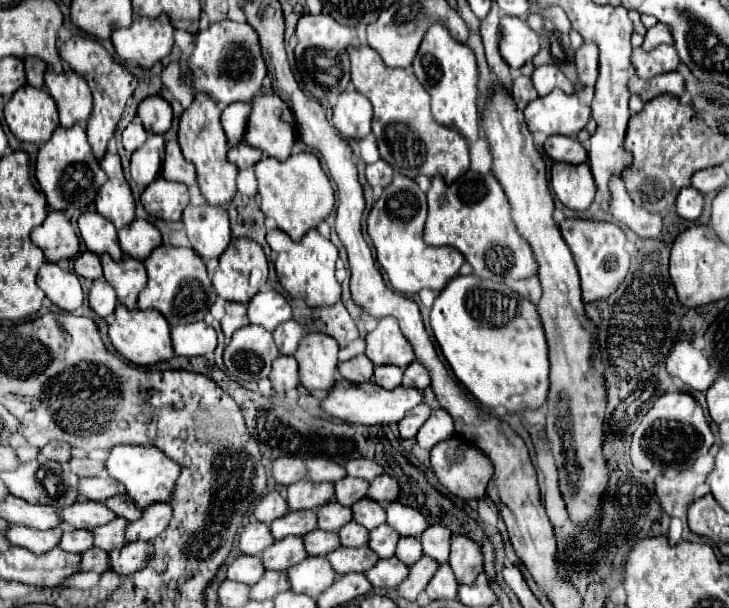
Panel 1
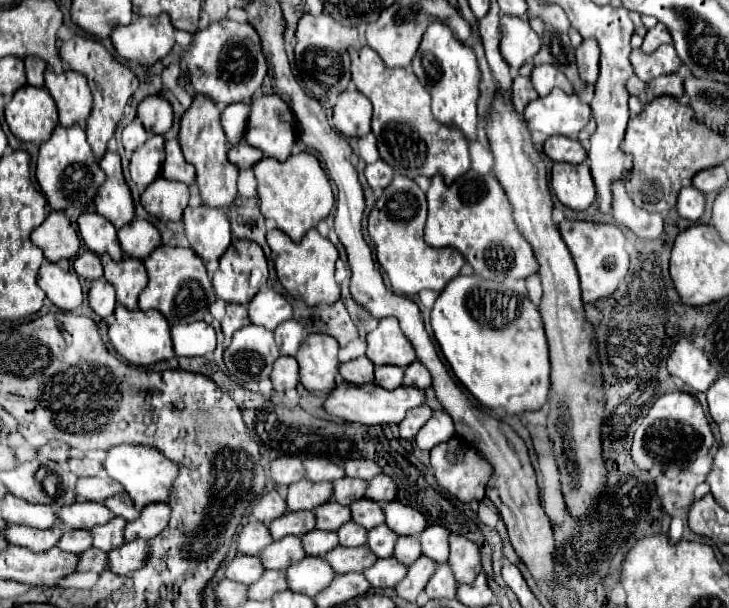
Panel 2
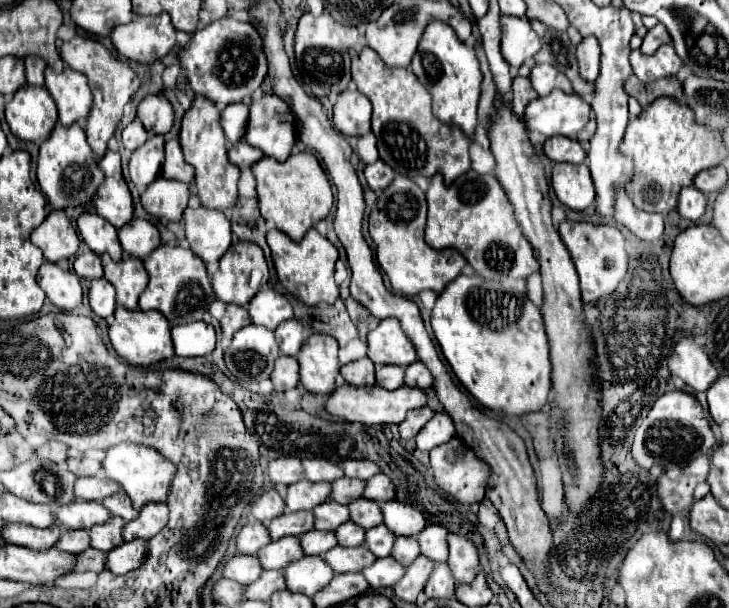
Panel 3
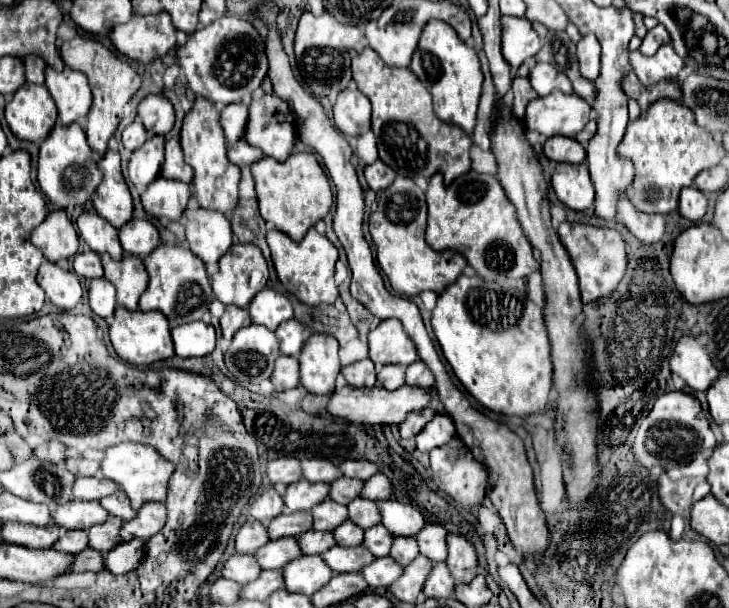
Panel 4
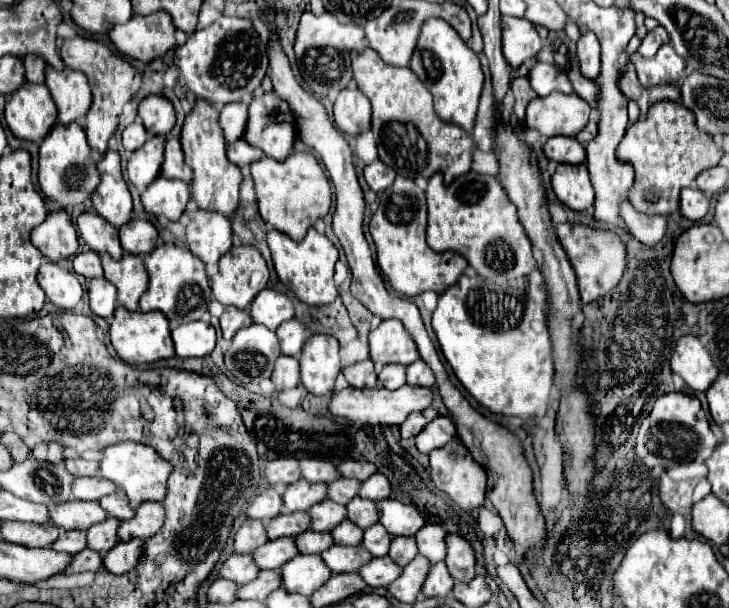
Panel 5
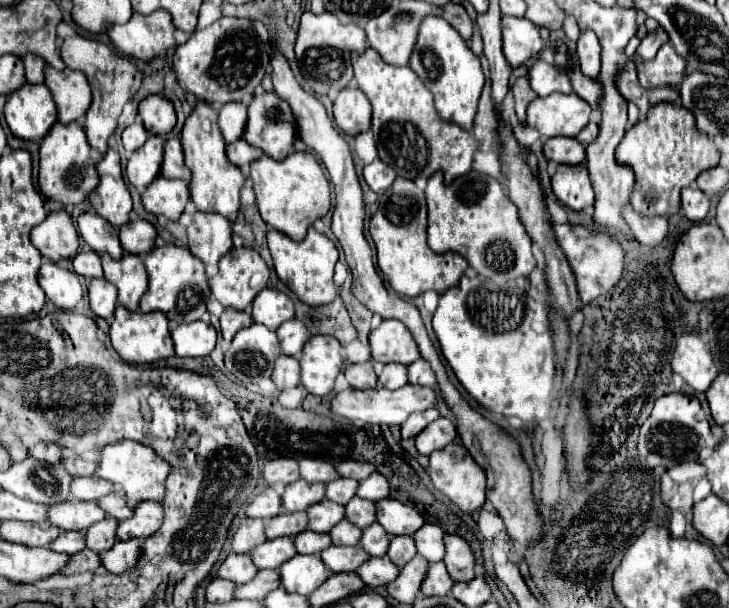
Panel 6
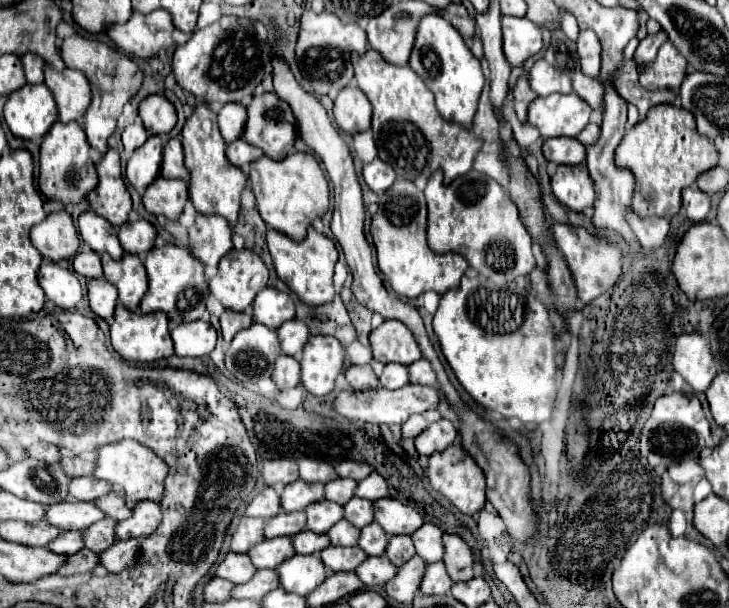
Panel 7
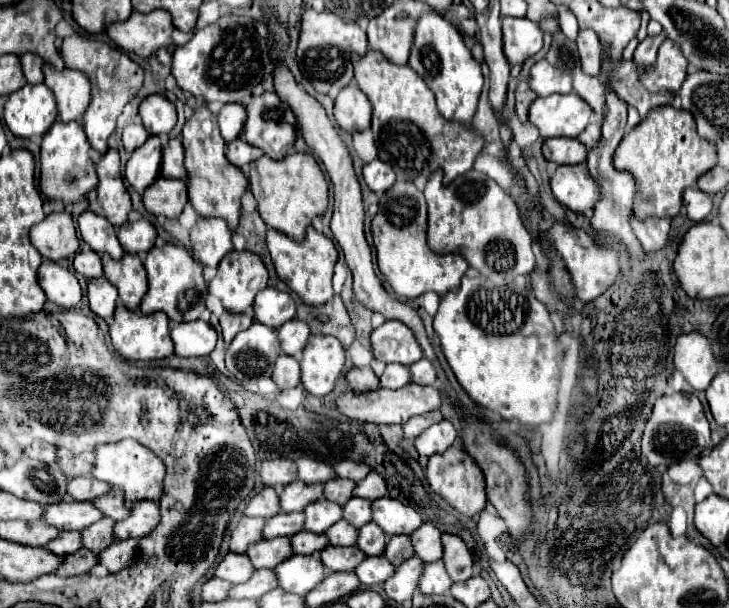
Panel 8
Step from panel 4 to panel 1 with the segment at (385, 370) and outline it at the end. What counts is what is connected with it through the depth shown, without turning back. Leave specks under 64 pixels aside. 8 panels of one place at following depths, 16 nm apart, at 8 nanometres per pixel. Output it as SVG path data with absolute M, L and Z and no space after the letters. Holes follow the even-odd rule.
M376 366L374 368L374 384L386 390L398 388L402 384L402 376L404 376L404 368L400 366Z

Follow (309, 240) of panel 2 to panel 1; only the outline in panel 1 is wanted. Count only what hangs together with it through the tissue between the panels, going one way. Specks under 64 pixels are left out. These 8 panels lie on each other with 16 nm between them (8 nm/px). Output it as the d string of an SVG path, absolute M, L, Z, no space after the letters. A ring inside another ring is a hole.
M270 230L266 240L274 254L274 266L280 284L292 298L302 298L308 306L322 306L322 304L336 304L340 300L340 284L334 278L334 264L338 260L338 248L322 238L318 230L310 230L300 242L290 240L288 234L280 230Z

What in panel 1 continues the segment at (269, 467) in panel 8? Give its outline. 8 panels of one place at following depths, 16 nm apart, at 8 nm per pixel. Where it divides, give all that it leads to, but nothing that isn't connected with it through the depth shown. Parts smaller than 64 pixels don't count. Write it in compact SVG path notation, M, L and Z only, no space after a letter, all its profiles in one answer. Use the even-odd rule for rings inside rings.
M284 456L284 458L278 458L272 462L270 474L276 480L276 484L290 486L290 484L306 478L306 468L304 468L304 462L300 458Z

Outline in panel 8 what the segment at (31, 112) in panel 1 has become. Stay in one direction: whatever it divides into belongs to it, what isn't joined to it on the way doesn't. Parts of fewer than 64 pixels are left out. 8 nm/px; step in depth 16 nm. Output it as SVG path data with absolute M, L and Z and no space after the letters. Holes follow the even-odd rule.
M26 84L8 96L4 106L4 122L20 138L42 136L56 120L56 98L46 84Z

